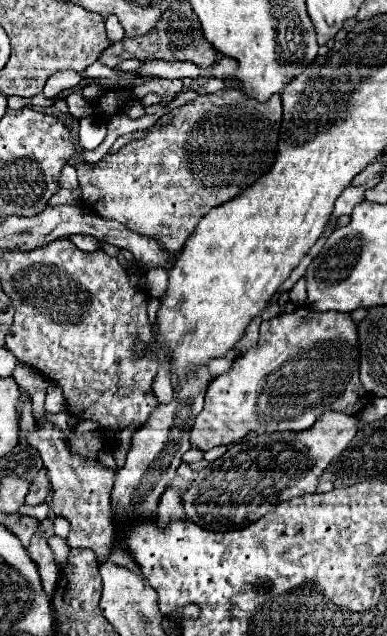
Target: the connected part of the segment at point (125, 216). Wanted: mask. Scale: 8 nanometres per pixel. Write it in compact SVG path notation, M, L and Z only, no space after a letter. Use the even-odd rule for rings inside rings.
M221 89L211 95L201 95L177 107L169 125L129 141L97 163L75 163L79 171L81 203L87 211L103 219L119 221L129 231L155 239L173 257L181 251L185 239L209 209L235 199L271 169L277 157L281 117L283 107L279 93L271 95L267 101L257 101L241 89Z

